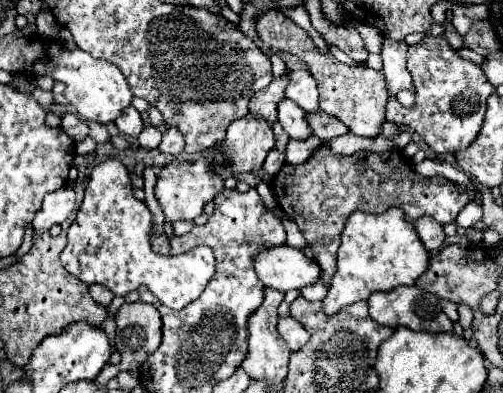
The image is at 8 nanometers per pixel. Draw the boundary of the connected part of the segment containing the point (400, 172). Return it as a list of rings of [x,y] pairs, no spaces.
[[[322,143],[312,157],[302,165],[284,163],[270,183],[278,205],[284,213],[296,221],[304,233],[318,265],[322,267],[322,279],[330,285],[336,269],[336,249],[340,245],[340,233],[344,221],[352,211],[382,213],[390,207],[400,207],[408,221],[416,221],[422,215],[434,217],[438,223],[452,223],[456,215],[470,201],[468,193],[458,189],[454,181],[444,177],[422,177],[396,149],[384,153],[358,151],[354,155],[338,155],[330,151],[328,143]]]

